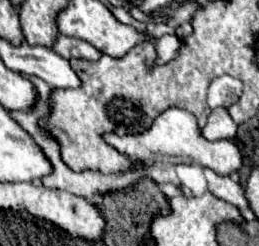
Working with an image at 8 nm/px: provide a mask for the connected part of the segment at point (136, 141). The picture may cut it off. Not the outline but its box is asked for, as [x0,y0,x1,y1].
[105,109,243,175]

